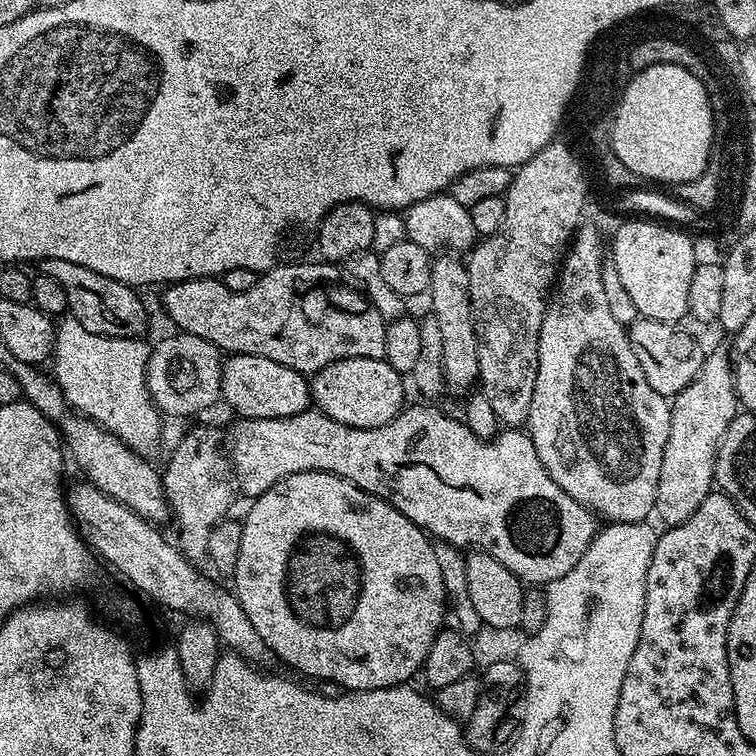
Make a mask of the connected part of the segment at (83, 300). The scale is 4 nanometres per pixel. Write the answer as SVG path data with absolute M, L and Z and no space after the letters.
M50 258L39 261L39 271L45 276L54 278L62 286L62 291L66 294L68 312L82 322L90 334L102 334L103 336L113 336L114 338L140 338L145 335L148 328L148 312L144 309L144 304L140 301L140 296L135 287L131 284L123 284L114 278L106 278L106 274L98 274L96 268L90 266L78 266L78 262L66 262L66 258Z

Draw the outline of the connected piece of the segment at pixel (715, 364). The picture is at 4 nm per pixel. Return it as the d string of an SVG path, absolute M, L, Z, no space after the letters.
M709 351L704 357L704 365L690 386L671 397L670 403L670 438L662 454L662 470L658 474L658 494L654 509L655 519L660 519L664 526L686 522L686 518L690 518L690 514L694 514L708 493L713 491L720 439L738 414L736 379L732 373L729 353Z

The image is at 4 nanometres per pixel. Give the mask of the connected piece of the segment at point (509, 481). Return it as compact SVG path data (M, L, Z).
M409 403L404 411L397 414L394 419L377 428L346 426L342 422L334 422L334 418L330 418L325 412L319 410L294 414L290 418L237 419L235 421L237 424L229 430L228 436L226 432L226 452L230 457L230 468L234 473L235 483L238 485L239 491L241 488L248 495L248 498L255 498L266 490L270 490L270 486L274 486L290 474L329 472L342 477L343 480L350 481L354 486L358 486L378 498L382 498L390 506L394 506L402 514L406 514L406 518L410 518L410 522L414 522L418 527L423 528L429 537L445 544L453 544L455 548L461 550L479 550L498 558L498 562L502 562L502 566L506 566L506 570L513 572L525 585L545 586L554 582L555 579L562 578L568 571L574 570L574 566L580 561L582 554L586 554L586 550L596 537L598 531L597 517L586 506L574 502L574 498L570 498L570 494L566 494L566 490L562 490L562 486L558 486L558 482L554 482L554 478L550 478L546 466L542 466L542 458L538 458L538 450L534 450L534 442L527 431L504 430L492 440L483 440L470 431L463 419L456 417L455 420L454 417L439 412L436 406L431 403L419 403Z

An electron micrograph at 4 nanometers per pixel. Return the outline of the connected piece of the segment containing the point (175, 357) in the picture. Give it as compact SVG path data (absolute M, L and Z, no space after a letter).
M173 331L173 336L160 340L148 354L148 389L150 398L156 403L157 410L165 417L196 416L204 412L215 400L221 399L222 370L224 360L219 348L215 348L206 338L198 338L189 332Z

